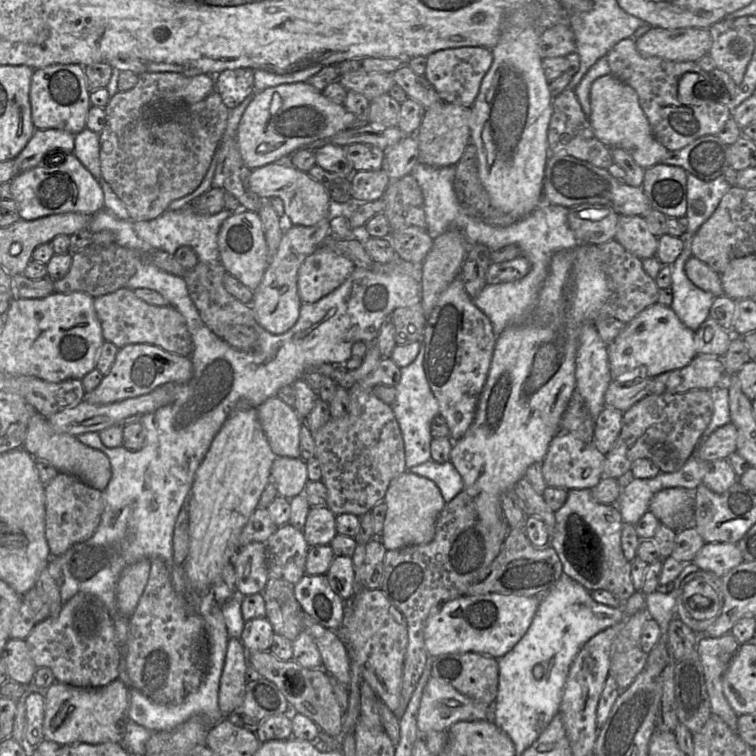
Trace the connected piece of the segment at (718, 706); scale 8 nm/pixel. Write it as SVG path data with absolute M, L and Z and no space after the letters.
M731 633L717 638L699 636L697 642L711 713L720 717L735 731L739 715L732 709L724 695L723 676L740 646L741 644Z

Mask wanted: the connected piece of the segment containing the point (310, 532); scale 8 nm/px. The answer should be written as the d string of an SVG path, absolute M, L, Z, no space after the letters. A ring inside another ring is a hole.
M327 506L311 507L303 534L310 547L329 545L337 534L336 515Z

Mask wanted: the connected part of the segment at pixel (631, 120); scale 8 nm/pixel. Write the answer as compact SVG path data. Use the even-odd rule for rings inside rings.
M612 74L594 81L590 92L591 115L588 118L596 138L610 149L621 149L643 169L651 168L667 156L668 150L653 136L637 93Z

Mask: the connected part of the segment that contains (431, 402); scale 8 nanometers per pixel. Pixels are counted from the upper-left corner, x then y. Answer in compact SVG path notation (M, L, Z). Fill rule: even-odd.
M420 341L420 350L415 360L401 368L401 379L396 385L396 399L391 405L402 433L407 470L431 459L430 444L433 439L431 423L439 414L439 404L428 383L424 370L425 345Z

